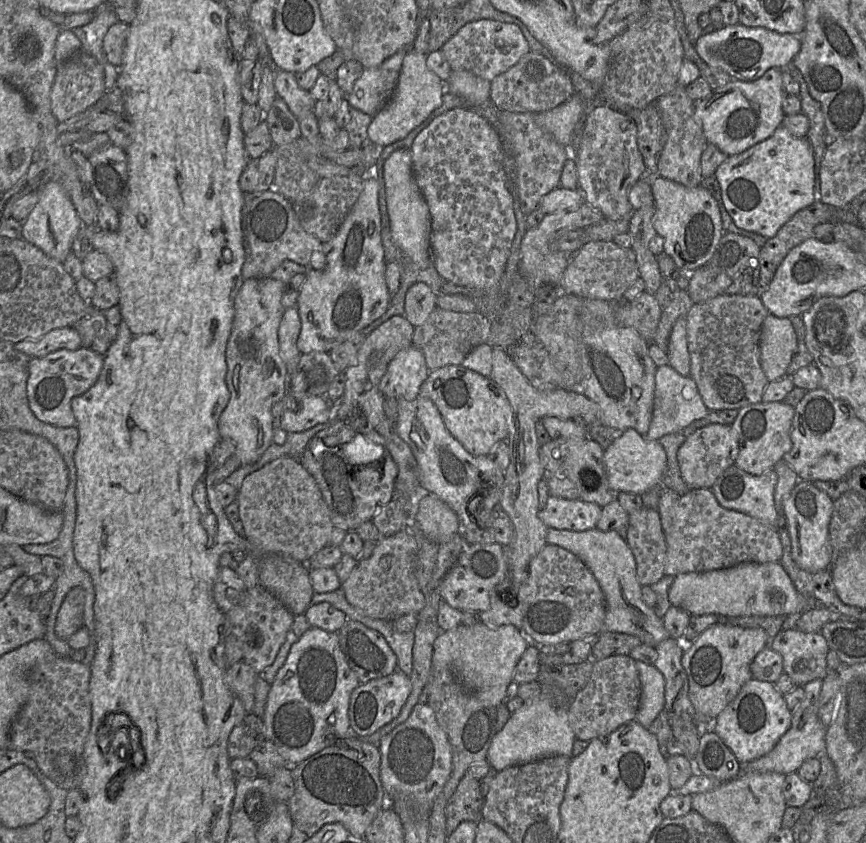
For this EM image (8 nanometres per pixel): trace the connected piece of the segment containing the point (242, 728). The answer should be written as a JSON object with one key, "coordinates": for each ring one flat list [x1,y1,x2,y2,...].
{"coordinates":[[246,713,229,735,228,755,230,759,249,757,254,748,263,741,265,741,265,733,262,719,254,713]]}

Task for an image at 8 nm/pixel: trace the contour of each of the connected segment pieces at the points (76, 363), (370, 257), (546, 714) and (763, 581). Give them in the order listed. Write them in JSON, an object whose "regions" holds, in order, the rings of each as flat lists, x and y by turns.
{"regions":[[[82,347,74,351,59,349,44,357,31,358,28,364,27,397,34,415,42,422,54,426,76,426,71,401,95,384,103,363,104,355]],[[373,173,367,174,363,190,337,234,323,244,325,266,317,270,308,269,296,303,301,322,297,348,301,354,328,353,381,317,390,305,378,193,378,180]],[[543,687,540,695,511,714,503,729,497,732,487,751,490,768,500,772,508,767,546,757,570,757,575,741,568,719,568,707,559,689]],[[742,562,730,568,677,574,669,588,668,598,672,606,697,616,788,616,822,607,810,604,810,601,797,591,780,562]]]}

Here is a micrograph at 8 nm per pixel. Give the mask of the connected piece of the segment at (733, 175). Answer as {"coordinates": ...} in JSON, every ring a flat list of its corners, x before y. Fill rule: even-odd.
{"coordinates":[[780,125,764,141,740,154,728,156,714,174,721,188,724,206,735,225,770,239,794,214,814,202,814,166,815,161,809,141,805,137,793,136,784,126]]}

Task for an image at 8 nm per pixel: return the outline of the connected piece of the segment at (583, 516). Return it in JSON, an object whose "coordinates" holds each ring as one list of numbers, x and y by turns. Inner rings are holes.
{"coordinates":[[549,495,546,505,537,515,547,528,585,531,596,527,601,510,602,507,593,502]]}

